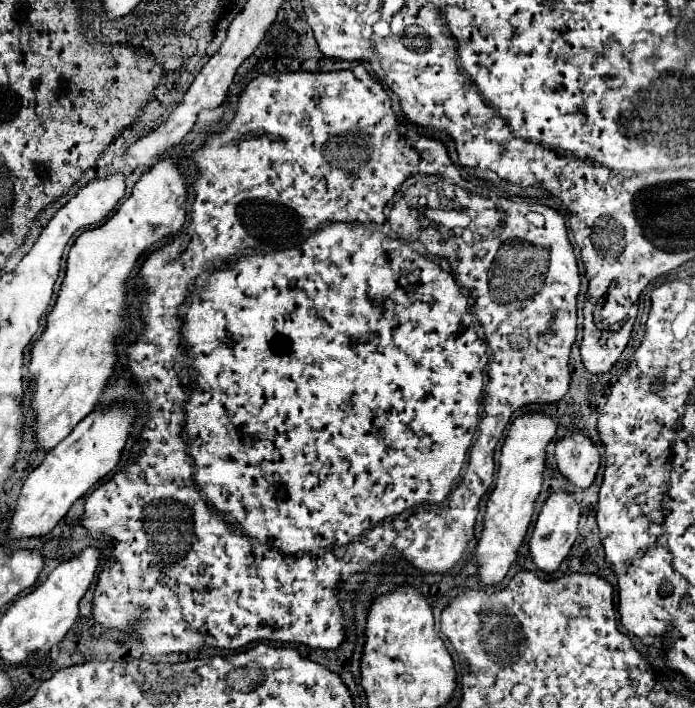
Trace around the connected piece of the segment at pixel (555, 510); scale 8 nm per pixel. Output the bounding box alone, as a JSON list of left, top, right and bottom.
[529,491,581,573]

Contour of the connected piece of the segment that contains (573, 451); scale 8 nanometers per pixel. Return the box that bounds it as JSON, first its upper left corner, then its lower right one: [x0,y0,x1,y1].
[555,431,601,489]

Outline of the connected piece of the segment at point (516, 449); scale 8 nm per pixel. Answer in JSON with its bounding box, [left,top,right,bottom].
[477,413,557,585]

